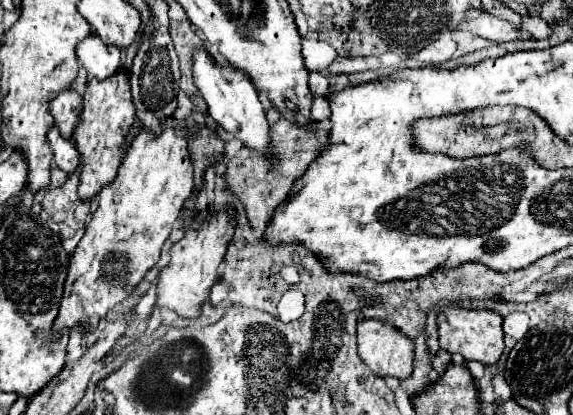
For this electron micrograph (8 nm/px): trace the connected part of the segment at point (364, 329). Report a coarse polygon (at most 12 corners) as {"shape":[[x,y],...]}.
{"shape":[[375,319],[357,325],[359,355],[379,377],[407,379],[413,343]]}

